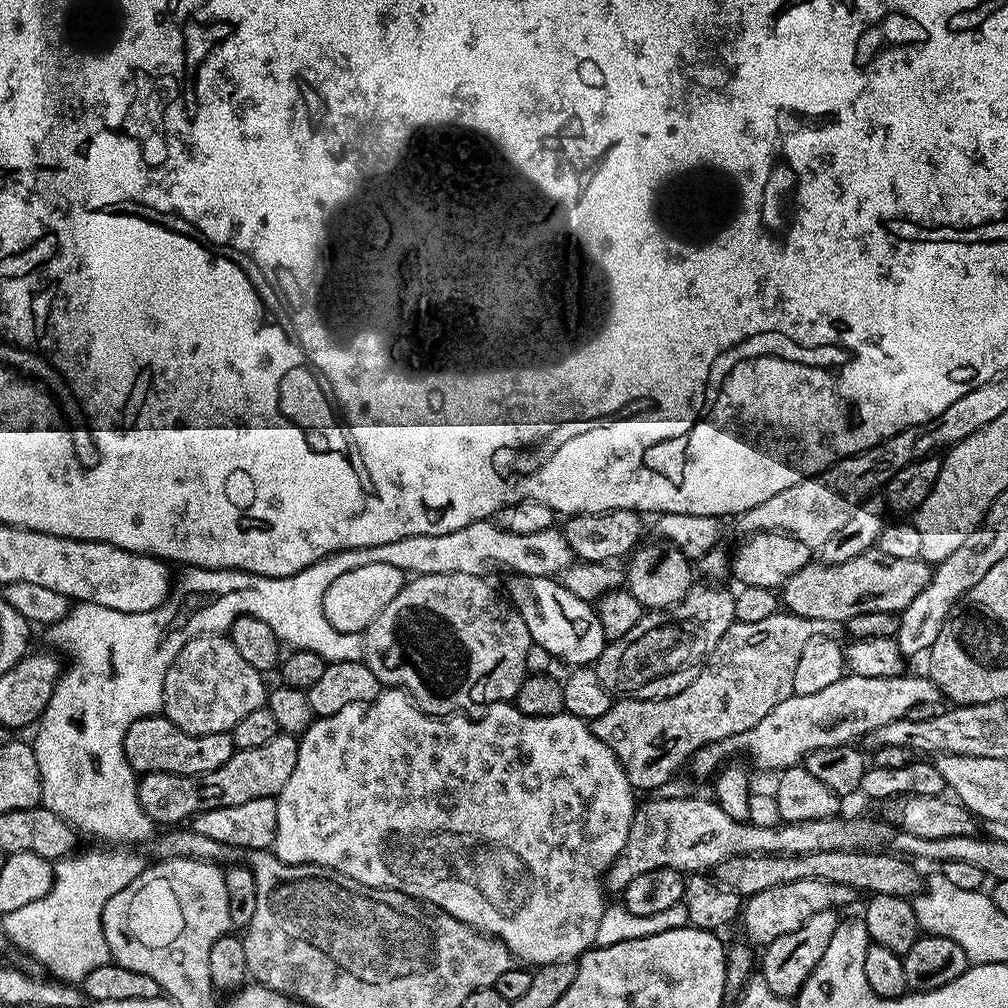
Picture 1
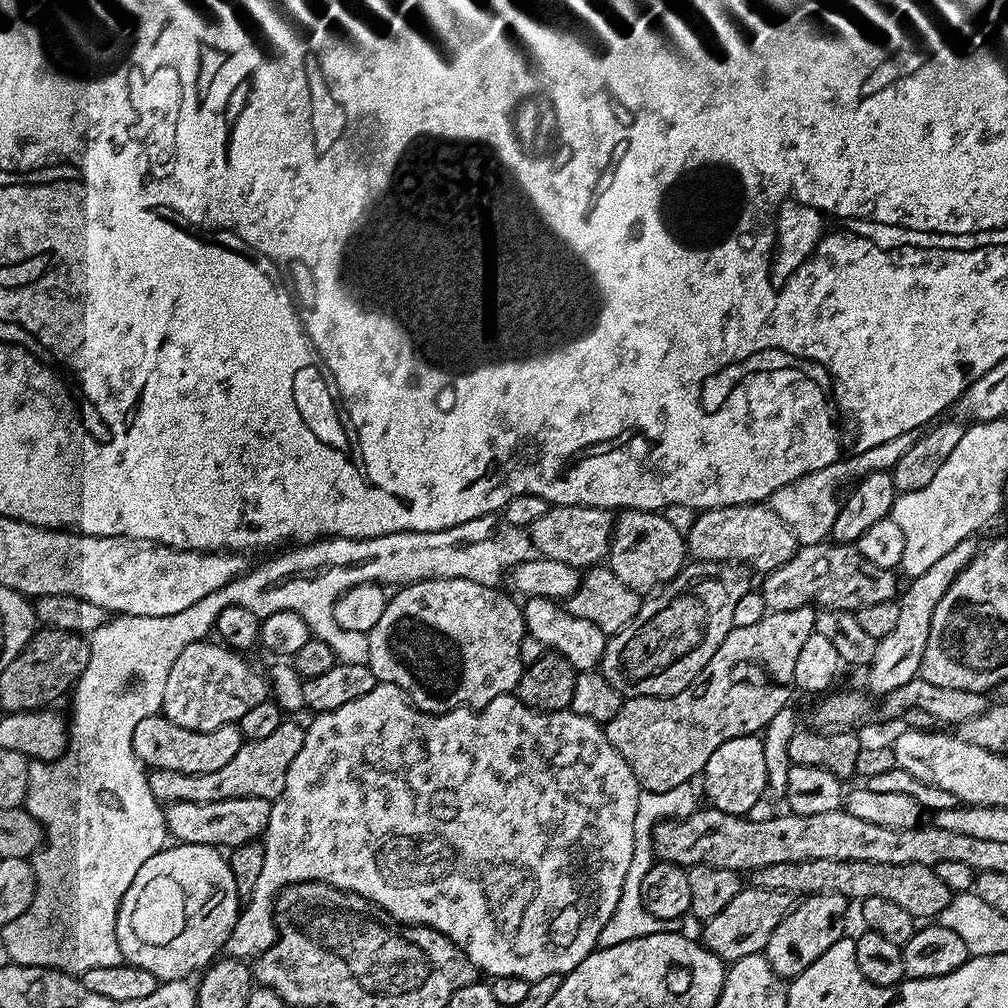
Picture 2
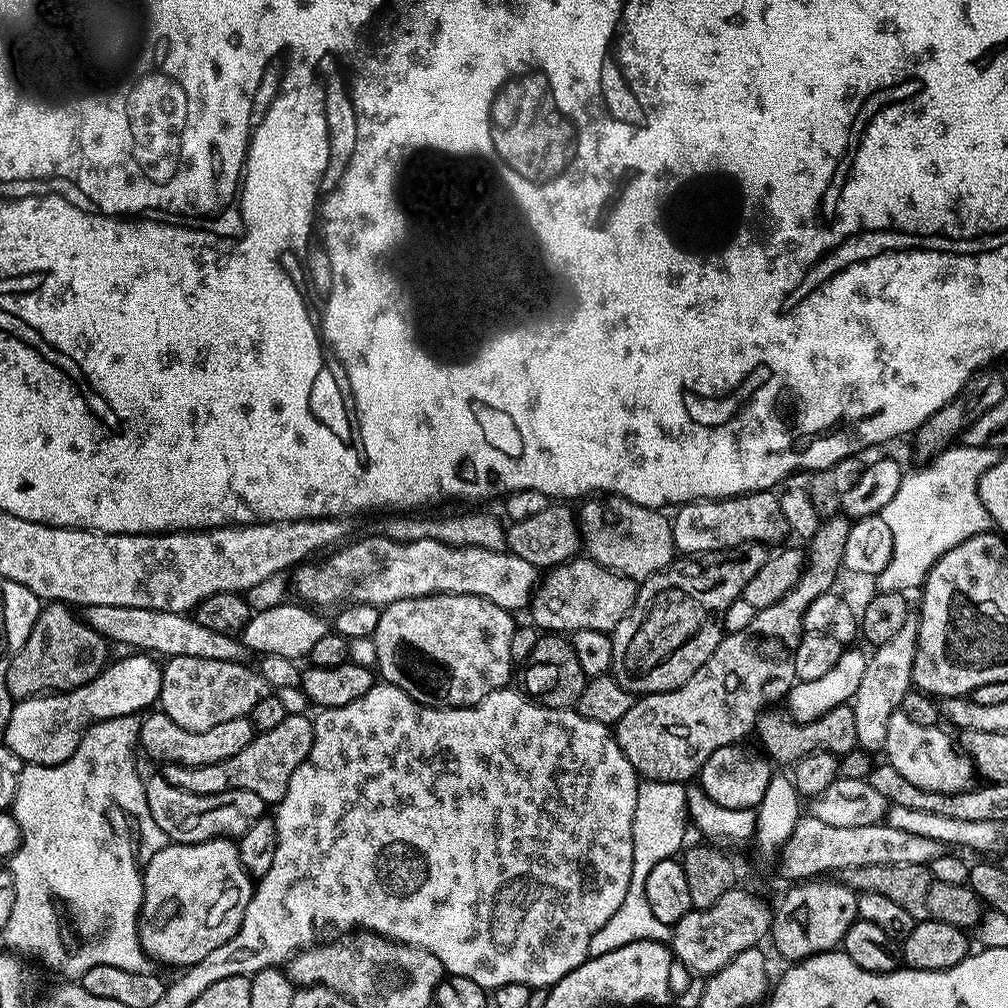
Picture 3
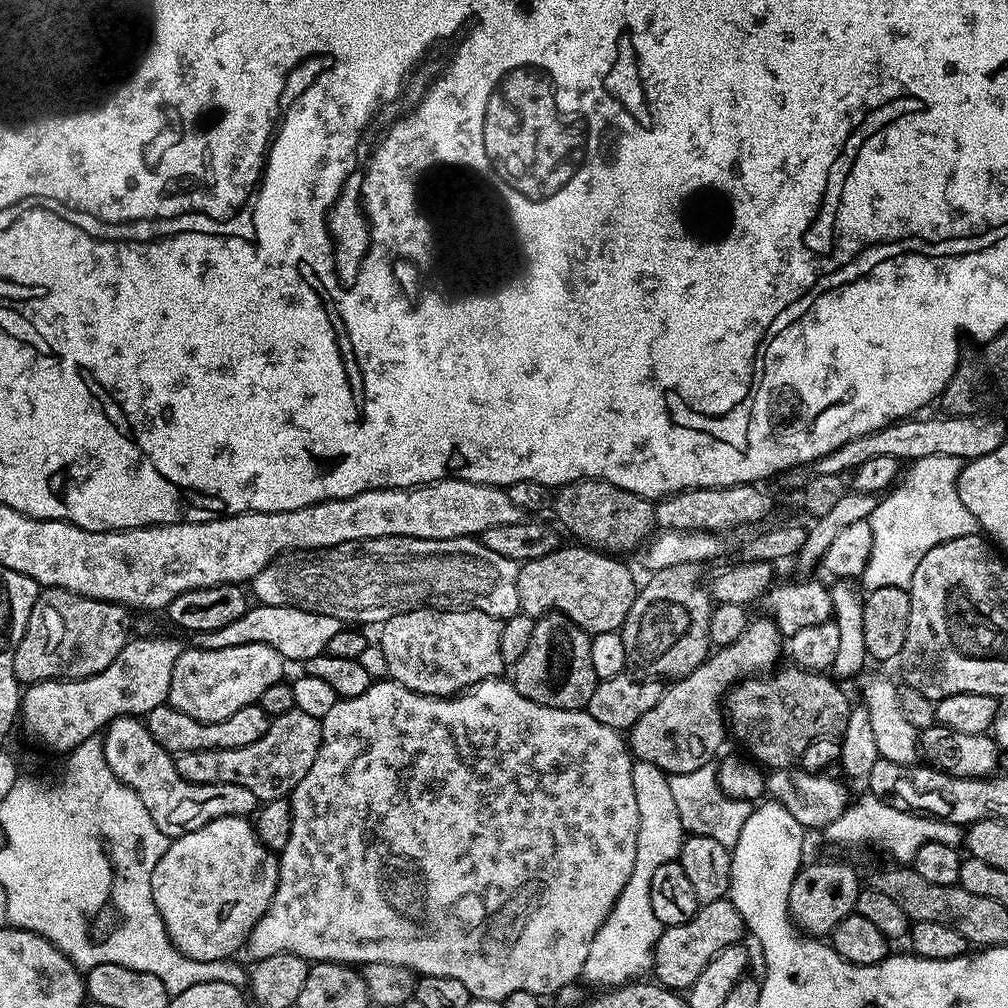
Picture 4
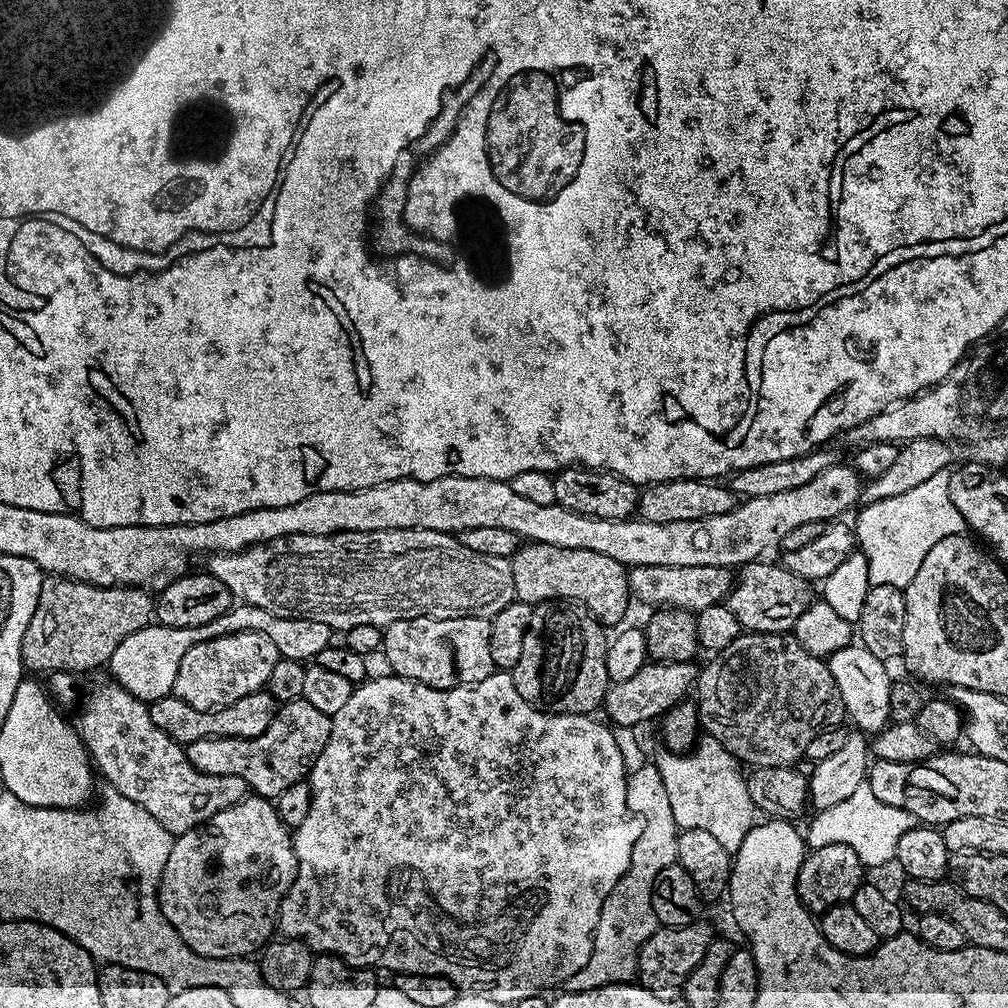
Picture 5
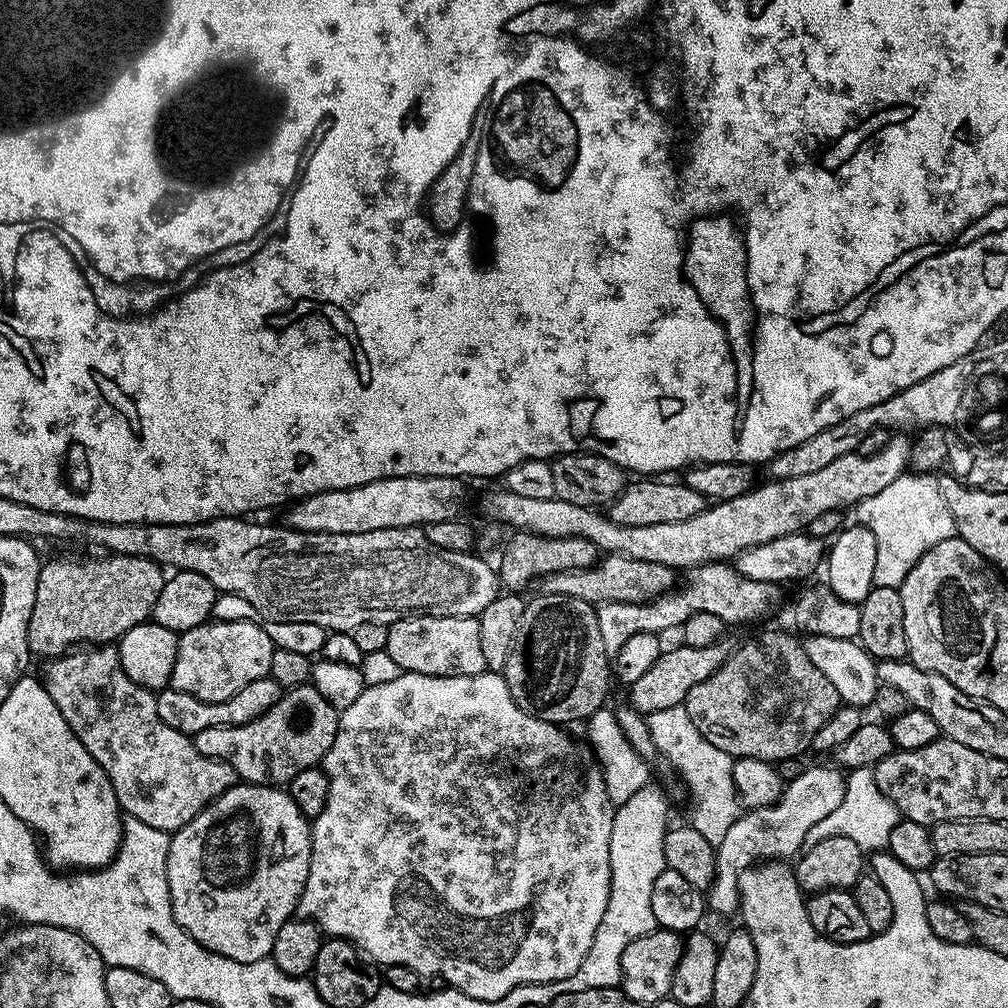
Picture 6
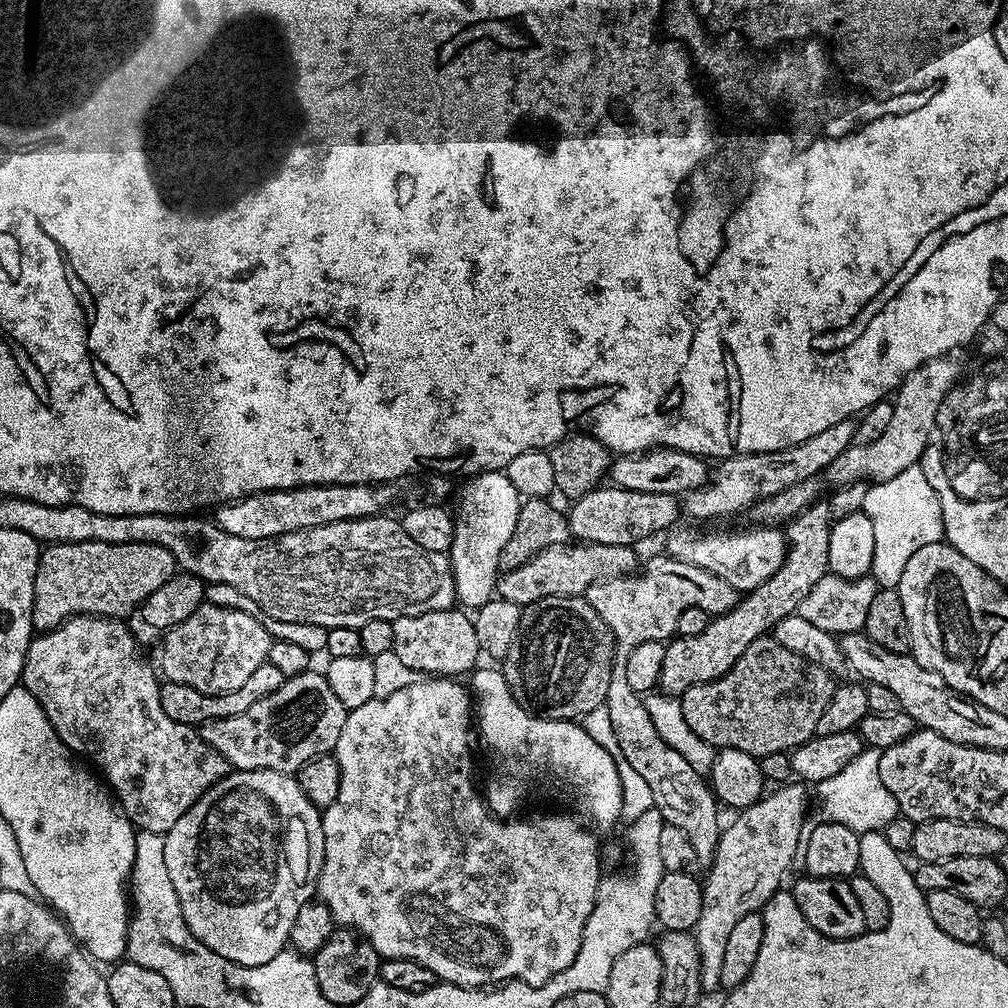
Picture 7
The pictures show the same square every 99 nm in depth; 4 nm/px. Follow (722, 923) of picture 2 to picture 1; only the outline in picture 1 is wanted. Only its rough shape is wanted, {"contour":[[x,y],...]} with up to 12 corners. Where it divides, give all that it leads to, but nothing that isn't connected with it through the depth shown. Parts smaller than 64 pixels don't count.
{"contour":[[825,880],[786,882],[743,901],[738,920],[767,946],[841,910],[856,889]]}

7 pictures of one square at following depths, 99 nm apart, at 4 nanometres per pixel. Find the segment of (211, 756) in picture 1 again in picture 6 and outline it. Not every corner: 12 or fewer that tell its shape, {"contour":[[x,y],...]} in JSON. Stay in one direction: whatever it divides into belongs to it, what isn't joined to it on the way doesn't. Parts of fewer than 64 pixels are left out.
{"contour":[[272,676],[226,702],[202,702],[165,686],[158,718],[195,738],[211,728],[241,728],[284,697]]}

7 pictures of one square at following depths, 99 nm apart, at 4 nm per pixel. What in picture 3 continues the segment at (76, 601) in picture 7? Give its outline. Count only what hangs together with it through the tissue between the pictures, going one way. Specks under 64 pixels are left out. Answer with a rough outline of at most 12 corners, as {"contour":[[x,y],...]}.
{"contour":[[63,602],[41,607],[12,656],[13,701],[73,692],[109,641]]}

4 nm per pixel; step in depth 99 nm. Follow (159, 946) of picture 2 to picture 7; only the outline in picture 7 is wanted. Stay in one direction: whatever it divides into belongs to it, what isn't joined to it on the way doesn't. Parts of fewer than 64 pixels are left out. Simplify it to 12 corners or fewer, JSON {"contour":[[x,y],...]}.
{"contour":[[283,770],[229,771],[163,833],[189,930],[285,951],[324,858]]}

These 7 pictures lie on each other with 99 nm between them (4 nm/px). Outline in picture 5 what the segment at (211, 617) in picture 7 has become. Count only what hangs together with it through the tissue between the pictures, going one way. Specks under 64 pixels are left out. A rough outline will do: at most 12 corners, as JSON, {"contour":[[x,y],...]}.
{"contour":[[257,632],[198,642],[173,693],[225,708],[267,685],[278,646]]}

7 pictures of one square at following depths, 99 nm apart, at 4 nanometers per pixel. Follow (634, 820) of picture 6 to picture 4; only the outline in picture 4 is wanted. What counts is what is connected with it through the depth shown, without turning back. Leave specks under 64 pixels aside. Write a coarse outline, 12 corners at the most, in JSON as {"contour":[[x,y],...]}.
{"contour":[[636,760],[638,854],[600,928],[628,928],[628,979],[652,968],[662,931],[650,882],[686,839],[669,773]]}

